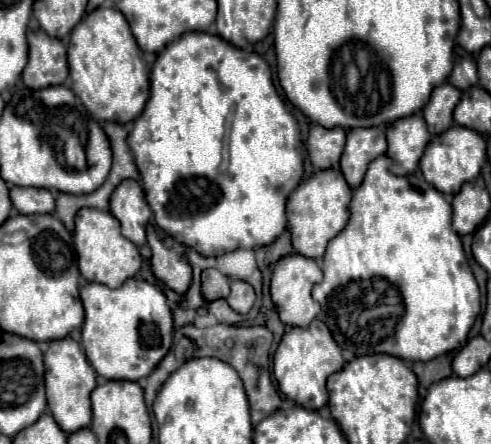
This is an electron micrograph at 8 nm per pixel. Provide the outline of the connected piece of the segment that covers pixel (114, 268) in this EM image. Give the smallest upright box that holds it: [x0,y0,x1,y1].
[75,208,141,286]

